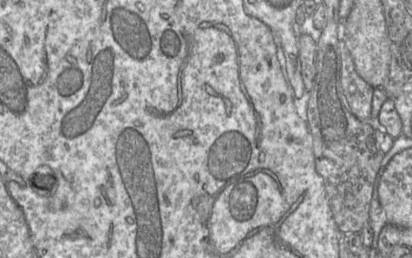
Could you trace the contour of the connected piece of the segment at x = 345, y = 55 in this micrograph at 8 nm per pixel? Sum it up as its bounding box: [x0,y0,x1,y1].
[339,39,374,123]

